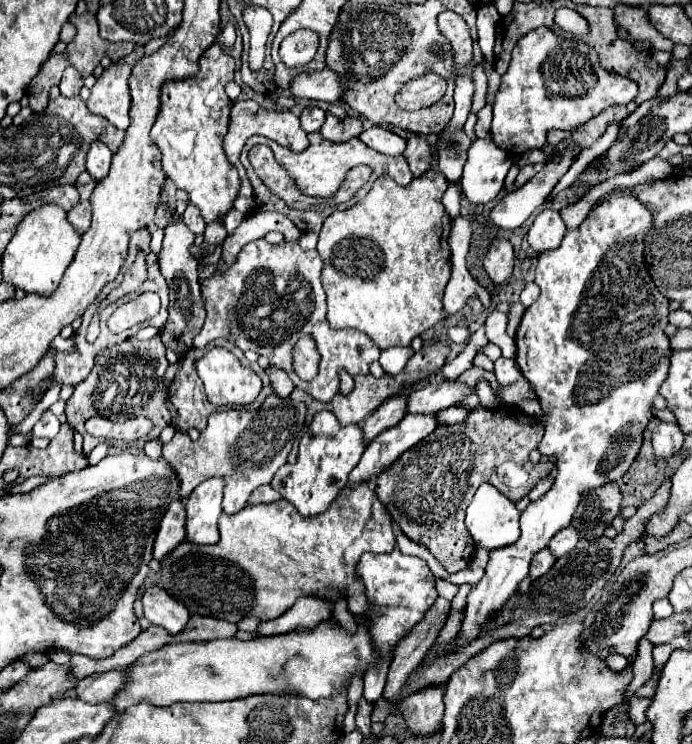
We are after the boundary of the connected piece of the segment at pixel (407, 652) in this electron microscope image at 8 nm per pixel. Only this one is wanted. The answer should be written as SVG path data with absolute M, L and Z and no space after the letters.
M437 597L435 605L427 611L423 621L419 621L411 629L411 633L397 643L395 657L393 657L393 663L389 667L389 675L387 675L387 685L385 685L385 691L383 691L385 699L391 699L391 697L399 695L399 691L405 685L409 673L421 663L425 653L431 649L435 637L439 635L441 627L445 625L449 605L451 605L451 601L447 601L443 597Z

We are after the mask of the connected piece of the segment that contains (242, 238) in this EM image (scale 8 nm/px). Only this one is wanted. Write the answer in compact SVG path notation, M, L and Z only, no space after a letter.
M255 213L255 215L247 215L241 225L227 235L227 239L223 241L223 255L219 261L219 271L225 271L237 257L237 253L241 251L243 245L265 237L265 233L269 231L279 231L285 235L287 241L297 241L301 237L301 231L283 215L283 213Z

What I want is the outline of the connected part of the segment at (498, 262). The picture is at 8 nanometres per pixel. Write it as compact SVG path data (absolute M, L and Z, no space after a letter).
M493 237L489 241L489 249L483 259L485 273L491 277L493 283L503 283L511 275L513 265L515 265L515 257L513 257L511 243L507 239Z

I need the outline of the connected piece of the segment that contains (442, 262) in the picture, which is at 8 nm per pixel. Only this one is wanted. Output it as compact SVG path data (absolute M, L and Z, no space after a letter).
M429 169L427 173L423 173L421 177L413 179L411 185L407 187L401 187L397 185L391 177L379 177L371 191L365 195L365 199L361 199L359 203L355 203L353 207L345 209L345 211L333 211L325 223L323 223L323 229L319 233L319 241L317 241L317 251L319 255L323 257L323 273L321 273L321 285L325 289L325 295L327 295L327 321L333 329L345 329L345 327L353 327L353 329L359 329L363 333L367 333L375 345L379 349L389 349L393 345L411 345L411 341L421 335L423 331L431 329L433 325L437 325L439 321L443 321L447 315L443 311L443 293L445 293L445 285L451 277L451 251L449 251L449 245L447 245L447 235L451 231L451 219L447 215L447 211L443 209L443 203L441 203L441 197L443 197L443 183L445 183L445 189L447 189L447 179L443 179L443 175L435 169Z

